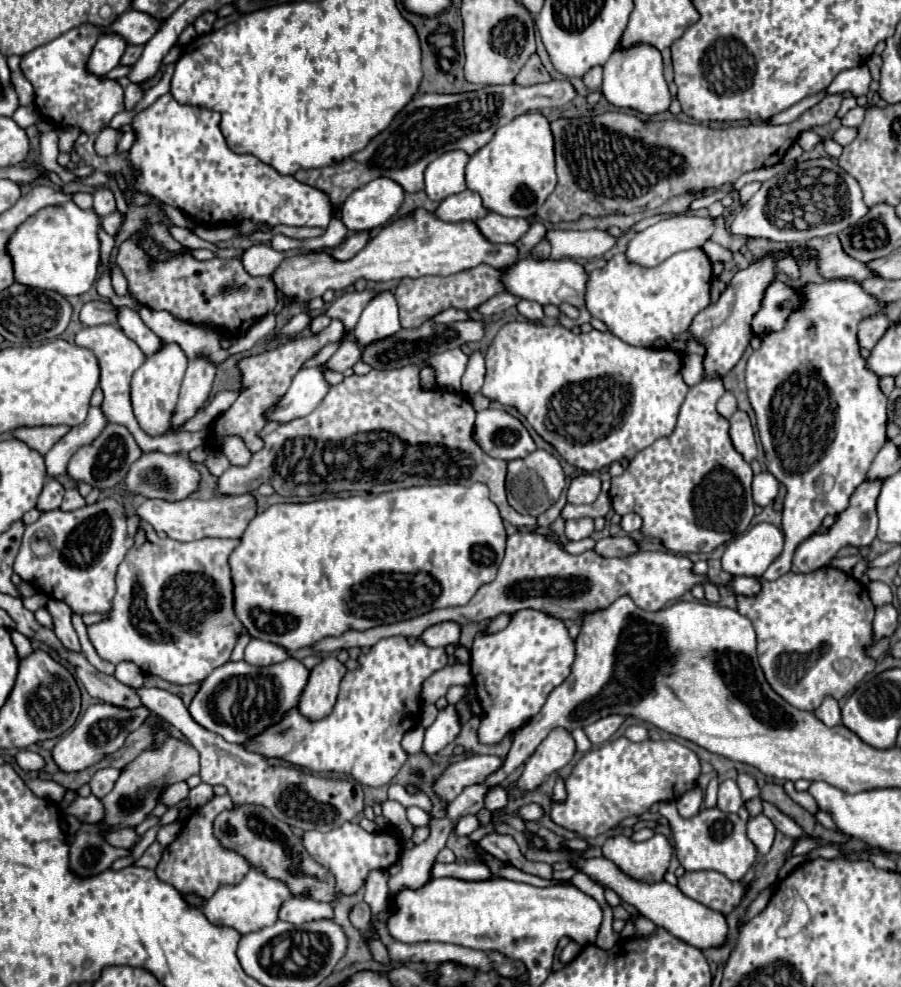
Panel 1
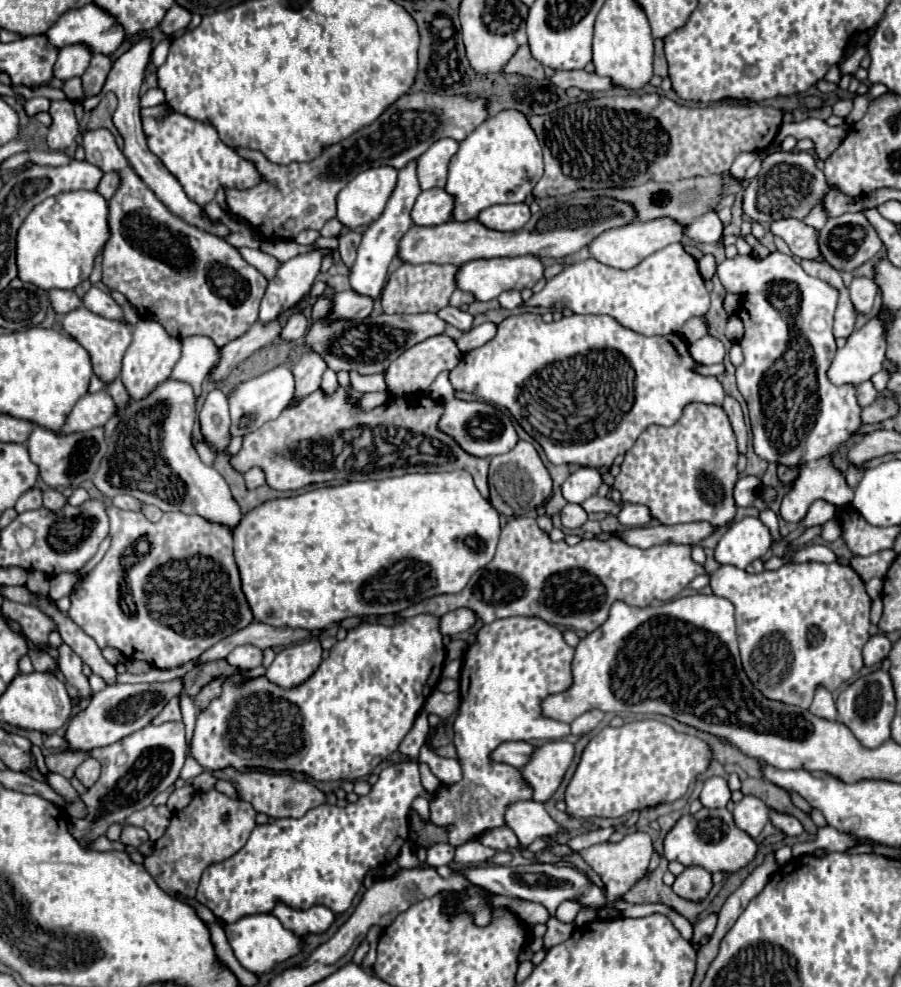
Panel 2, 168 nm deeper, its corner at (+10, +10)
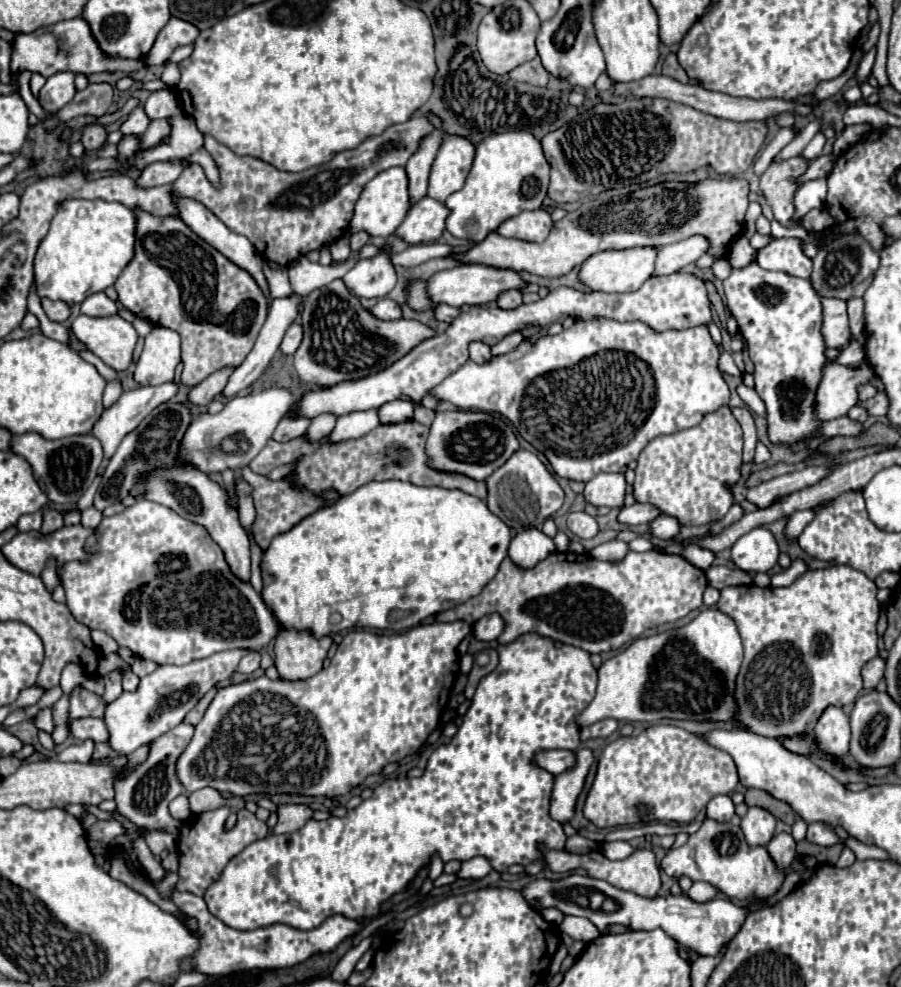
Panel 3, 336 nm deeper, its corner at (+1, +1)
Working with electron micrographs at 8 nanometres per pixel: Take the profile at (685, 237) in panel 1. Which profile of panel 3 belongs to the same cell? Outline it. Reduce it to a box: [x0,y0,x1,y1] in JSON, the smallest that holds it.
[580,247,658,293]

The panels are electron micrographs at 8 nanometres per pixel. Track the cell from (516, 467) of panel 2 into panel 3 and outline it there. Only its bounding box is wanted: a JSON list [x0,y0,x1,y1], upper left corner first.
[488,451,564,529]

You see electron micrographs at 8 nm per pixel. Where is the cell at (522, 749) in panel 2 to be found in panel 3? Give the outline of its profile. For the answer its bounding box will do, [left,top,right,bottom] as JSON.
[534,749,574,775]

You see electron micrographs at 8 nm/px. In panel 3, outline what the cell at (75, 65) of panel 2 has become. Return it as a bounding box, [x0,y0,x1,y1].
[40,71,76,113]

